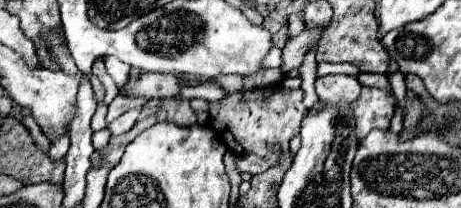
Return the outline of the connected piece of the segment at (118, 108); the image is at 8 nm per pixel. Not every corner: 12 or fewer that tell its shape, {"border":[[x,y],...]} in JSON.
{"border":[[117,96],[109,104],[107,122],[133,106],[143,106],[147,100]]}

